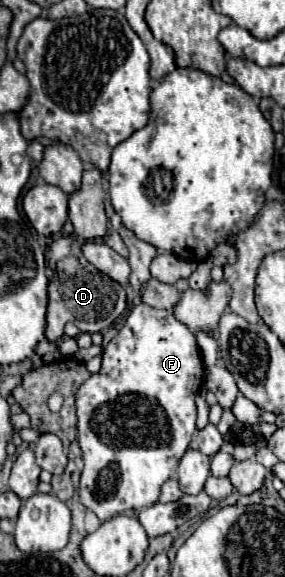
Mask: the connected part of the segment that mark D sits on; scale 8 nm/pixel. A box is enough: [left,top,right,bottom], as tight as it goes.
[45,236,127,342]

